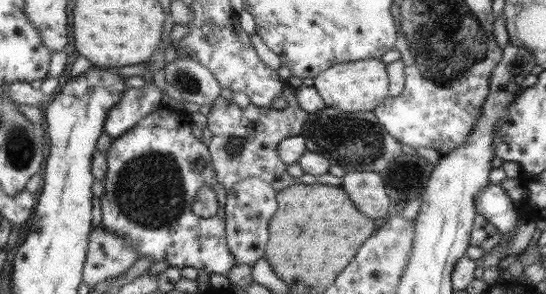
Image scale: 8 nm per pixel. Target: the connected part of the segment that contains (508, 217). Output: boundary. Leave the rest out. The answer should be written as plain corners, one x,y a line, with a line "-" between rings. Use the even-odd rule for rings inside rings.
487,184
476,196
474,204
477,215
485,218
501,235
515,228
516,209
499,184

